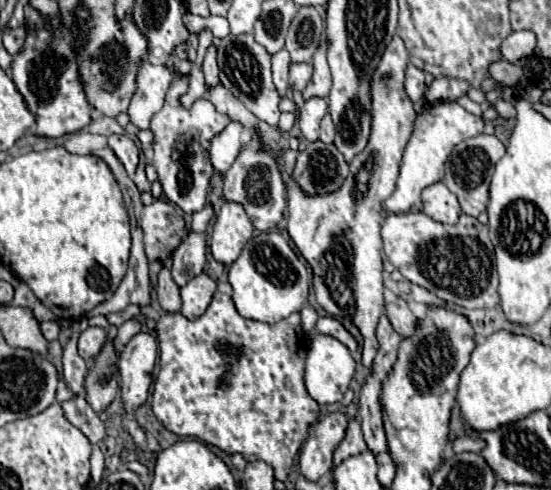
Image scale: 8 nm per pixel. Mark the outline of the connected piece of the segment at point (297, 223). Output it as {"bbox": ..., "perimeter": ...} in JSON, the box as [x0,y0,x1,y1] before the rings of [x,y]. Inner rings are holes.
{"bbox":[273,35,415,369],"perimeter":[[[395,35],[393,41],[387,45],[373,77],[371,77],[371,135],[369,135],[369,143],[363,149],[363,153],[355,155],[351,161],[351,173],[345,179],[345,183],[341,185],[341,189],[337,189],[331,195],[315,195],[309,197],[305,195],[295,181],[291,179],[293,173],[293,165],[295,165],[295,151],[285,151],[279,153],[273,149],[273,153],[281,155],[279,157],[279,165],[283,167],[285,173],[285,183],[287,183],[287,201],[289,201],[289,225],[287,231],[293,239],[293,243],[297,245],[299,253],[307,259],[307,263],[313,269],[313,291],[315,291],[315,299],[317,303],[335,319],[347,323],[347,313],[349,313],[349,321],[361,331],[363,335],[363,355],[361,355],[361,363],[371,369],[375,353],[379,349],[377,337],[375,337],[375,329],[379,323],[379,317],[383,313],[383,257],[381,257],[381,205],[383,201],[395,191],[395,181],[399,177],[399,163],[401,163],[401,155],[403,149],[411,137],[411,125],[415,119],[415,109],[411,99],[405,93],[405,69],[407,69],[407,49],[403,45],[403,41]]]}

